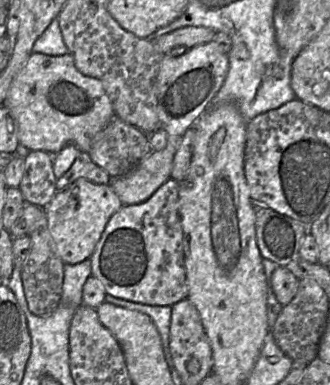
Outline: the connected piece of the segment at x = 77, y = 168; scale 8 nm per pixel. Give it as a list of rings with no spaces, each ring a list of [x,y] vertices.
[[[80,152],[72,166],[58,179],[56,179],[56,189],[62,190],[80,178],[85,178],[96,184],[110,184],[112,178],[109,174],[95,164],[90,155]]]

